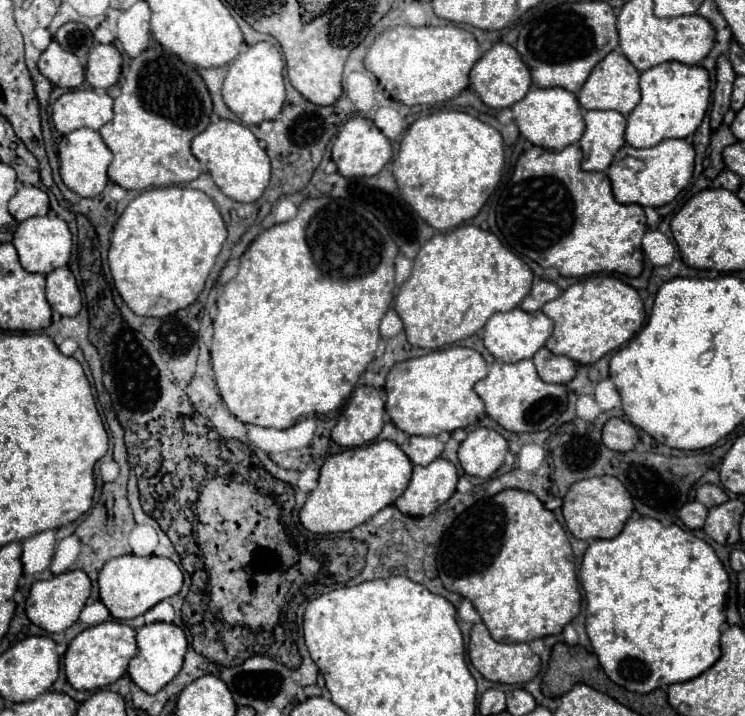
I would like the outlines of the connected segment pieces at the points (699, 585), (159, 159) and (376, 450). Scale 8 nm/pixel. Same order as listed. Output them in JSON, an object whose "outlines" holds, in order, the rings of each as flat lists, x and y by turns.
{"outlines":[[[629,518,623,532,611,540,593,540,583,556,583,564,581,564,578,573,579,582,586,601,586,620,585,628,587,636,591,642,593,652,599,658,599,664,603,666,605,674,619,686,631,690,631,692,639,692,639,694,647,694,653,692,655,688,661,686,669,686,675,682,685,682,691,680,699,674,703,674,707,668,711,668,719,656,719,636,721,636,721,626,726,622,725,606,727,602,727,594,729,591,729,576,721,564,721,560,715,556,715,550,699,540,697,536,693,536,691,532,679,528,679,526,663,526,659,520,655,518]],[[149,48,141,56,133,58,129,74,121,86,121,94,113,104,113,120,105,124,99,134,107,148,113,152,113,162,109,166,109,180,119,184,125,190,147,190,157,186,175,186,195,180,201,174,199,160,191,154,191,140,201,134,209,124,211,98,205,88,203,78,195,68,183,64,169,50]],[[377,440,367,446,333,454,321,466,319,484,299,512,301,524,315,534,349,532,375,516,381,508,393,504,405,492,411,472,411,460,389,440]]]}

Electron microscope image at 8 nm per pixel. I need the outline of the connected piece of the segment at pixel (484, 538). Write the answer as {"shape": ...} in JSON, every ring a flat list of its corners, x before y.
{"shape":[[503,490,459,514,441,540,437,568,443,586,473,602,497,642,531,642,561,634,581,610,567,534,531,492]]}

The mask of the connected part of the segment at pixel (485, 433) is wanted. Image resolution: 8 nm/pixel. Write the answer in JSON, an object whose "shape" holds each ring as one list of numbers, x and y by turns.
{"shape":[[475,428,461,442,457,456,461,468,469,476,489,478,503,464,503,458,509,450,507,440,489,428]]}

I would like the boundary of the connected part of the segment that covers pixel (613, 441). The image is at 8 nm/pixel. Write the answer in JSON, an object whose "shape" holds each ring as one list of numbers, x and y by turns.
{"shape":[[611,418,603,426,603,444,617,452,629,452,639,442,637,430,623,418]]}

